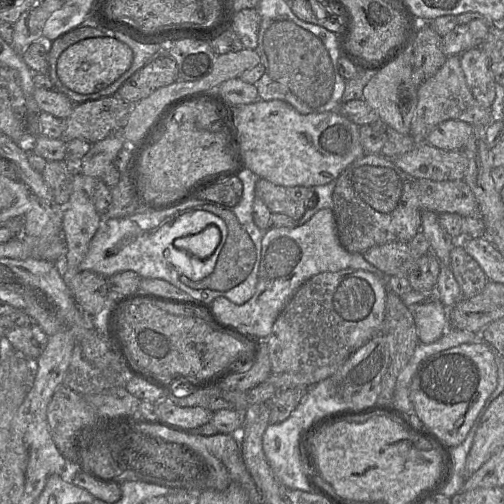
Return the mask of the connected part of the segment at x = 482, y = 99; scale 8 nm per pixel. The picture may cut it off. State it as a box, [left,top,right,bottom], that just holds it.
[460,48,498,107]

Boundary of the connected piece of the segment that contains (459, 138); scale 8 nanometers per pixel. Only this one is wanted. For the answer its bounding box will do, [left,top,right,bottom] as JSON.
[426,120,474,150]

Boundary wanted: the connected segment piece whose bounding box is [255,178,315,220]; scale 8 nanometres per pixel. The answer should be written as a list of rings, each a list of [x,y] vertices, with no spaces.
[[[260,178],[255,186],[255,196],[263,201],[272,213],[285,214],[300,220],[307,210],[307,199],[314,194],[312,188],[303,186],[284,187]]]

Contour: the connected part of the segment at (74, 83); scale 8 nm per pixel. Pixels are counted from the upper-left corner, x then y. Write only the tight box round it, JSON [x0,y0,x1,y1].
[57,37,133,94]

